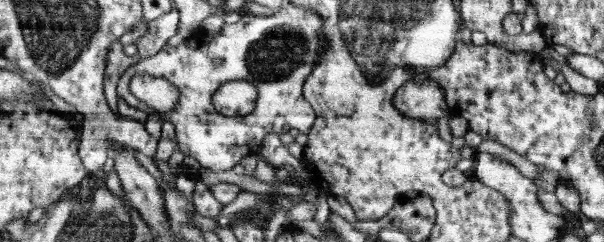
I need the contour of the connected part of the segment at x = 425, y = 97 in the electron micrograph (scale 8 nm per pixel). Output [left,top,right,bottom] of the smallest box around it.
[393,78,449,121]

